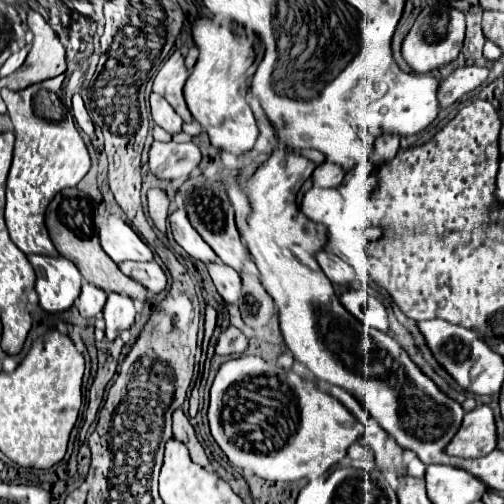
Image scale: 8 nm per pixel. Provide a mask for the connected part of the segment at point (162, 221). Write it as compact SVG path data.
M150 190L148 192L148 210L150 210L150 218L154 220L156 228L160 232L166 232L166 218L168 218L168 206L170 206L170 200L168 200L168 194L164 190Z

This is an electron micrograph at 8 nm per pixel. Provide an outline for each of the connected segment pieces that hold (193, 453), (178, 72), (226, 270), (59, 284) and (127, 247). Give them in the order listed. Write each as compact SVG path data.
M178 408L178 410L174 412L172 420L174 420L174 424L172 424L174 440L186 444L186 448L188 448L188 452L190 452L190 458L192 458L196 464L200 464L202 468L210 468L210 462L208 462L208 458L206 458L206 454L204 454L204 448L200 446L196 434L194 434L194 428L192 428L190 420L186 418L186 414Z
M174 50L174 54L168 58L168 62L160 68L160 72L154 78L154 92L164 96L184 122L192 122L192 114L188 112L184 96L182 96L182 88L184 88L188 76L190 76L190 72L184 66L184 58L182 58L180 50Z
M210 262L208 272L224 302L236 304L240 296L240 274L234 268L226 266L224 262Z
M28 256L36 270L36 292L40 296L40 306L46 312L68 310L76 296L80 296L82 276L74 262L62 256Z
M110 216L108 224L98 225L97 232L102 248L114 262L154 260L150 246L120 216Z

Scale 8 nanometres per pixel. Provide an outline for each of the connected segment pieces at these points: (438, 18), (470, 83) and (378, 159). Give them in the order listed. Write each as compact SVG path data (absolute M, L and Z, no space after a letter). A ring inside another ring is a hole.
M452 6L424 8L420 12L420 16L416 18L412 30L404 38L402 56L412 66L412 70L418 74L436 70L436 68L450 64L458 58L462 42L464 42L464 32L466 32L466 20L464 20L464 14L460 10L456 10Z
M480 66L456 68L446 80L440 82L438 100L440 100L442 108L448 108L456 100L460 100L464 94L482 86L486 82L486 78L488 78L488 68L484 68L484 66L482 68Z
M382 134L378 140L376 140L376 152L374 152L374 162L376 164L384 164L388 162L400 148L400 136L396 134Z

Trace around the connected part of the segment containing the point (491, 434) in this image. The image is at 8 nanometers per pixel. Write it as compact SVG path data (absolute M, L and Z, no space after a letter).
M482 404L464 416L458 434L448 444L446 452L460 458L478 458L490 454L496 448L496 442L498 434L494 412L490 406Z

